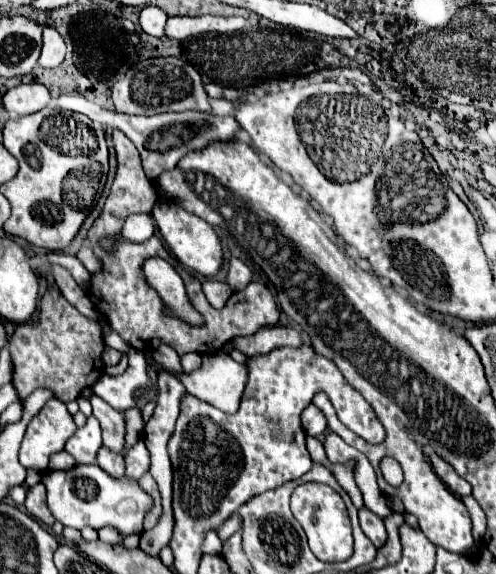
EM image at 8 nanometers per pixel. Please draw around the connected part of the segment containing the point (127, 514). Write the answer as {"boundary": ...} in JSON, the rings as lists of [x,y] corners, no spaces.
{"boundary":[[[75,464],[71,470],[47,472],[47,474],[43,474],[41,482],[47,486],[47,504],[49,504],[51,514],[55,516],[55,520],[65,526],[73,526],[77,530],[83,526],[91,526],[95,530],[111,526],[111,528],[117,528],[117,532],[121,532],[121,538],[139,534],[139,532],[143,532],[145,516],[153,508],[153,498],[149,498],[147,492],[139,488],[137,480],[131,480],[127,476],[123,476],[121,480],[113,480],[113,476],[105,476],[105,472],[101,472],[101,468],[97,468],[97,464]]]}

